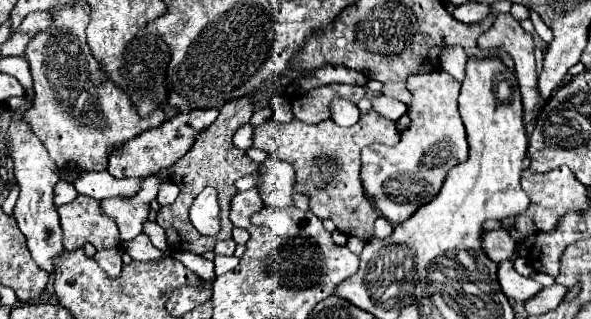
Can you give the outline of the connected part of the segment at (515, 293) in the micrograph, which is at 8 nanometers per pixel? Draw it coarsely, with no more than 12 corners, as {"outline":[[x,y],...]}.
{"outline":[[512,260],[498,264],[498,282],[516,302],[528,302],[544,288],[520,276]]}

